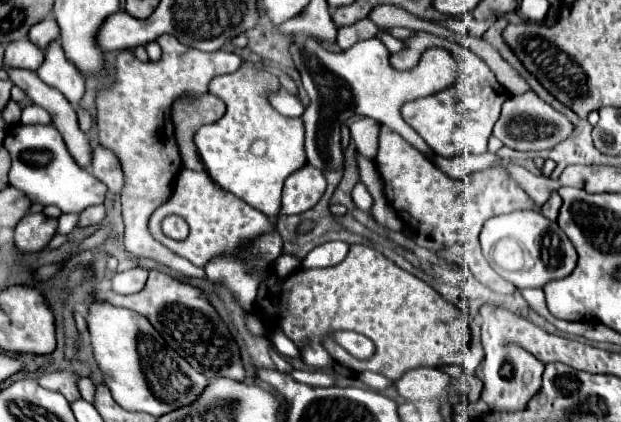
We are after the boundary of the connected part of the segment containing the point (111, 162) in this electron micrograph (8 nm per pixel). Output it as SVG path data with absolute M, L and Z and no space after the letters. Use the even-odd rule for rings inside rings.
M103 146L93 148L93 160L91 160L91 166L87 168L87 172L91 172L95 178L99 178L103 184L107 184L109 192L119 194L123 190L123 170L121 170L117 156L111 150L107 150Z

